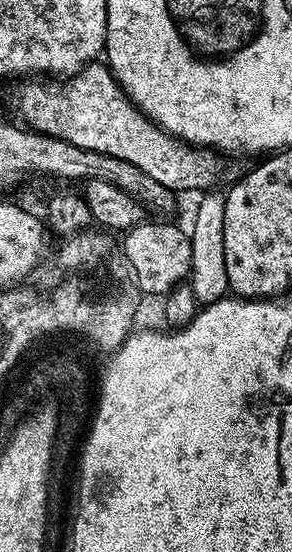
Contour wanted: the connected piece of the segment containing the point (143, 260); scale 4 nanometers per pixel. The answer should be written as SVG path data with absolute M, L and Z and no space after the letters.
M143 220L138 226L125 231L121 238L120 254L130 261L130 270L135 278L133 281L143 295L165 296L189 279L192 248L190 235L185 229L182 231L180 227L173 226L170 220Z

